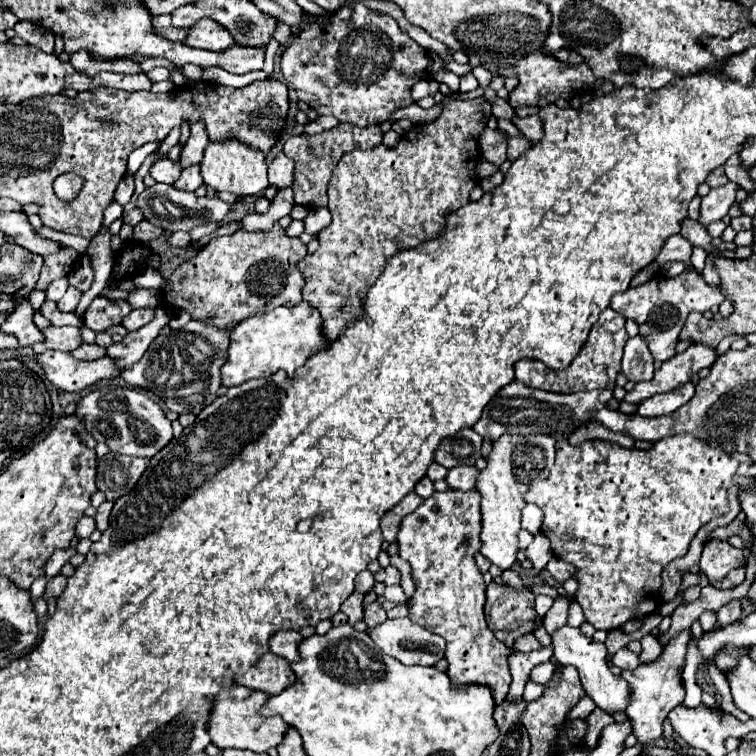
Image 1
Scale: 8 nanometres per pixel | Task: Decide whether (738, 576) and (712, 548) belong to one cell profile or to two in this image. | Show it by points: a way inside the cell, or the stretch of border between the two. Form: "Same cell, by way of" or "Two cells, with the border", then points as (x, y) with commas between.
Two cells, with the border (715, 585), (717, 582), (724, 580), (730, 571), (745, 567)

